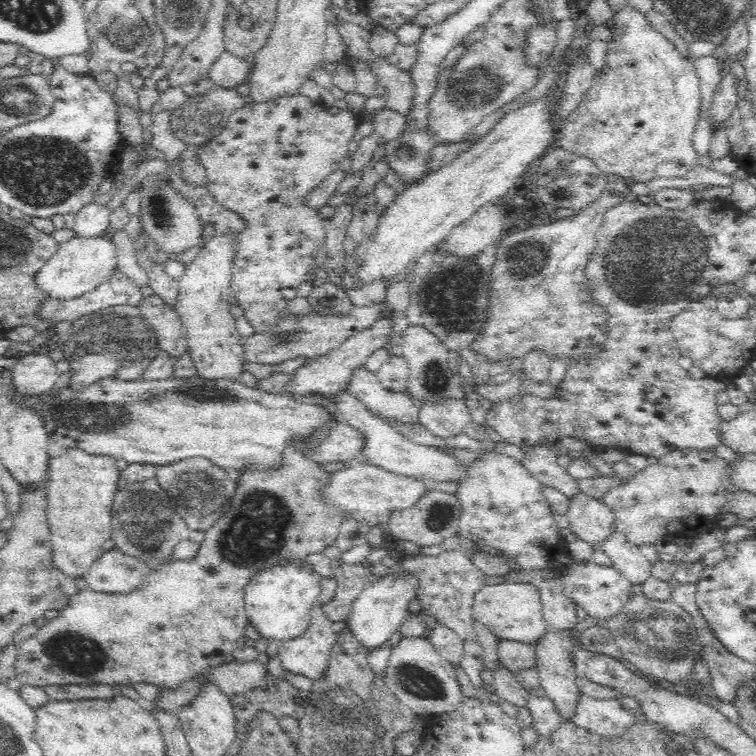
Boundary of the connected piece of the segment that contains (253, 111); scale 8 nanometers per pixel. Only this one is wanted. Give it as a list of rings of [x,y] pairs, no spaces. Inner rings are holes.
[[[300,92],[292,96],[286,96],[284,98],[278,98],[274,102],[266,102],[266,104],[257,104],[252,102],[250,104],[243,105],[239,110],[234,112],[234,115],[226,123],[224,130],[219,135],[215,135],[208,142],[205,142],[197,148],[197,153],[201,163],[207,170],[207,187],[210,190],[210,194],[226,208],[239,212],[246,220],[247,227],[243,231],[239,231],[240,250],[238,250],[238,256],[233,262],[233,278],[231,294],[239,302],[240,308],[244,310],[245,317],[253,325],[255,330],[264,330],[266,326],[274,324],[282,312],[287,308],[288,303],[296,298],[296,290],[302,282],[307,280],[307,276],[311,272],[313,267],[313,253],[324,244],[324,224],[325,219],[319,216],[317,211],[308,209],[304,205],[304,196],[316,186],[320,184],[322,180],[328,175],[331,175],[334,171],[338,171],[340,162],[345,159],[348,152],[348,144],[352,140],[352,136],[357,132],[356,126],[360,123],[351,111],[340,110],[338,114],[332,115],[327,112],[326,107],[323,104],[314,103],[310,98],[303,96]]]

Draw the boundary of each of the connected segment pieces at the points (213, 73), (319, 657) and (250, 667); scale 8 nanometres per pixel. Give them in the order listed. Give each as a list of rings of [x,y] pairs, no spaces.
[[[226,50],[210,67],[209,78],[218,87],[234,89],[246,83],[250,70],[251,65],[245,57]]]
[[[315,604],[311,610],[309,625],[296,638],[282,640],[278,658],[284,669],[318,680],[324,674],[337,634],[332,629],[333,620]]]
[[[259,661],[249,663],[224,663],[210,669],[214,674],[215,682],[218,683],[227,694],[240,694],[256,688],[256,686],[267,691],[268,687],[264,680],[264,664]]]

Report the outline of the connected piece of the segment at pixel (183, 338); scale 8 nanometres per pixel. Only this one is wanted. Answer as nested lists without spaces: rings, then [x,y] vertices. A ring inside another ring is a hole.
[[[159,294],[140,299],[137,304],[140,313],[156,333],[159,349],[172,356],[180,356],[188,349],[188,339],[180,314],[172,304],[168,304]]]

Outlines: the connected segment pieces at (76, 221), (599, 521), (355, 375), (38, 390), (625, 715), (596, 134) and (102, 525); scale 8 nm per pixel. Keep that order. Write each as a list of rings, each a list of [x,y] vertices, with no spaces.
[[[94,200],[82,206],[71,218],[71,226],[77,236],[102,235],[109,224],[109,204],[97,204]]]
[[[581,490],[576,495],[570,496],[565,516],[574,534],[591,545],[604,540],[615,528],[615,515],[610,507],[601,499],[593,498]]]
[[[356,366],[346,382],[346,391],[362,402],[368,409],[381,413],[388,419],[416,423],[418,407],[413,398],[394,393],[382,387],[377,376],[365,372],[363,366]]]
[[[31,353],[20,357],[11,368],[11,379],[18,397],[47,396],[54,388],[60,372],[47,353]]]
[[[579,692],[576,706],[568,720],[576,726],[602,735],[626,731],[634,722],[632,714],[618,700],[594,698],[583,692]]]
[[[628,2],[626,6],[622,6],[611,20],[614,23],[614,27],[611,29],[611,40],[608,43],[608,51],[605,56],[605,63],[607,64],[606,71],[600,71],[599,84],[590,88],[585,94],[585,98],[577,105],[577,108],[560,124],[556,145],[570,152],[579,154],[580,156],[590,158],[605,174],[610,173],[618,176],[626,176],[629,180],[632,178],[636,181],[646,183],[656,177],[670,178],[670,176],[685,176],[695,164],[699,163],[699,156],[694,147],[692,147],[691,141],[701,107],[699,79],[695,73],[693,62],[680,55],[680,52],[676,50],[676,46],[666,40],[666,38],[650,24],[646,13],[638,11],[630,2]]]
[[[68,448],[65,454],[52,458],[49,464],[50,492],[48,492],[48,522],[50,522],[52,562],[61,570],[61,573],[72,577],[83,577],[87,570],[98,560],[103,549],[103,542],[110,538],[110,510],[112,498],[116,494],[118,470],[110,456],[104,454],[89,454],[80,448]]]

